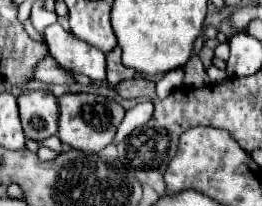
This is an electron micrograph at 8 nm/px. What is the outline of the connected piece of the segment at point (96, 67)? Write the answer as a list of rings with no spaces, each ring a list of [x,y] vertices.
[[[51,24],[45,28],[45,40],[49,54],[71,72],[81,72],[93,80],[105,80],[105,54],[87,46],[83,40],[65,32],[61,24]]]

